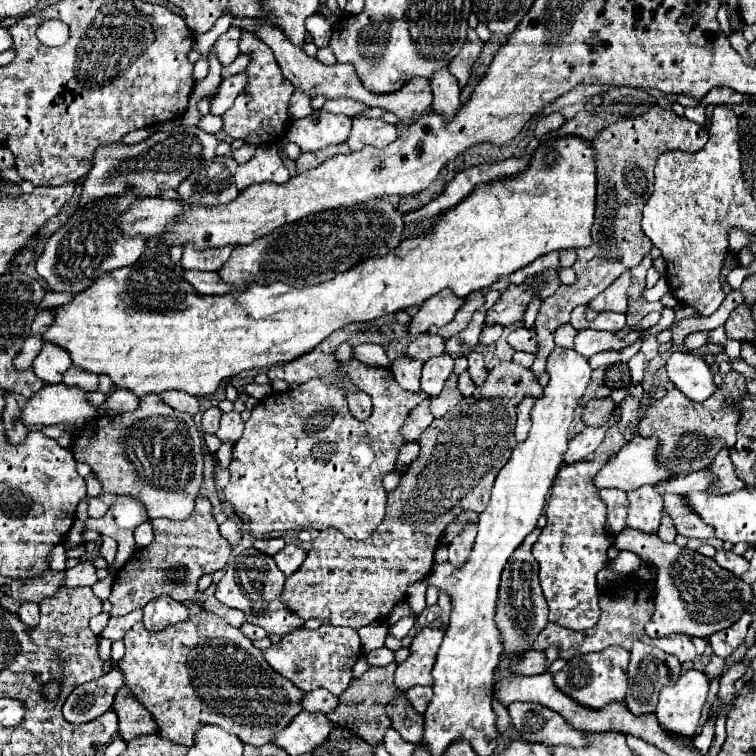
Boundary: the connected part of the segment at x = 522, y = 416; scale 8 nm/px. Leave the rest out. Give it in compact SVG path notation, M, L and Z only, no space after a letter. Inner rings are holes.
M525 395L525 399L523 399L521 405L519 405L519 411L517 411L517 425L515 425L515 437L517 437L517 441L527 439L527 435L529 435L533 401L535 401L535 399L533 399L531 395Z

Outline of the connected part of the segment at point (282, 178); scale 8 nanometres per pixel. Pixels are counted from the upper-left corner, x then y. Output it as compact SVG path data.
M259 145L255 151L255 157L249 159L247 163L237 165L235 169L235 185L239 191L243 191L245 187L259 183L259 181L273 181L273 183L285 183L289 181L291 173L289 169L283 165L279 153L277 153L277 145Z

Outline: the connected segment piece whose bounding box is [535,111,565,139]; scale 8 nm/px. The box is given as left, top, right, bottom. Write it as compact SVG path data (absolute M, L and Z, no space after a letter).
M555 111L555 113L547 115L547 117L541 117L541 121L539 121L537 127L535 127L535 137L541 139L541 137L543 137L545 133L549 133L549 131L557 131L563 123L565 123L565 117L563 117L561 111Z

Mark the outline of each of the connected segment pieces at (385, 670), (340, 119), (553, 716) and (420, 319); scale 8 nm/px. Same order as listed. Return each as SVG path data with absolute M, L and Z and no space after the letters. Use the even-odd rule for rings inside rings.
M389 663L387 667L369 667L361 677L351 679L349 689L339 697L339 707L327 715L333 723L351 729L359 737L363 737L367 743L373 747L381 745L385 731L391 727L391 719L385 713L385 707L391 703L391 699L399 693L395 683L393 683L393 673L395 673L397 663Z
M313 111L303 119L295 119L287 131L287 139L299 145L301 151L317 151L327 145L345 143L349 139L351 119L325 111Z
M511 703L507 707L513 727L523 741L543 743L549 747L569 745L585 747L587 739L583 731L573 729L559 713L539 703Z
M445 289L439 295L431 297L427 303L421 305L415 319L411 321L411 325L409 325L411 337L427 333L433 325L443 327L443 325L451 323L461 305L463 305L463 299L459 299L455 293L451 293L451 289Z

